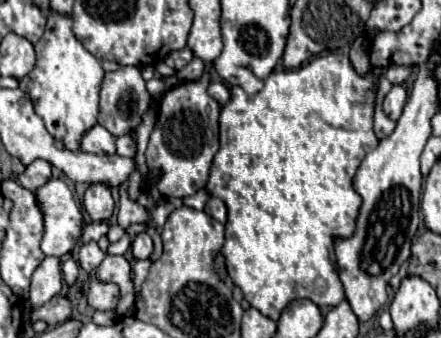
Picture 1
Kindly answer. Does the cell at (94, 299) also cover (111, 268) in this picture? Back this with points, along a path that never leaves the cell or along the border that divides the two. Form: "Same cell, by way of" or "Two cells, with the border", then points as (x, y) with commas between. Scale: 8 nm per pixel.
Two cells, with the border (94, 276), (98, 281), (101, 281), (102, 283), (113, 283), (114, 285), (117, 285), (119, 287), (120, 300), (116, 312)

